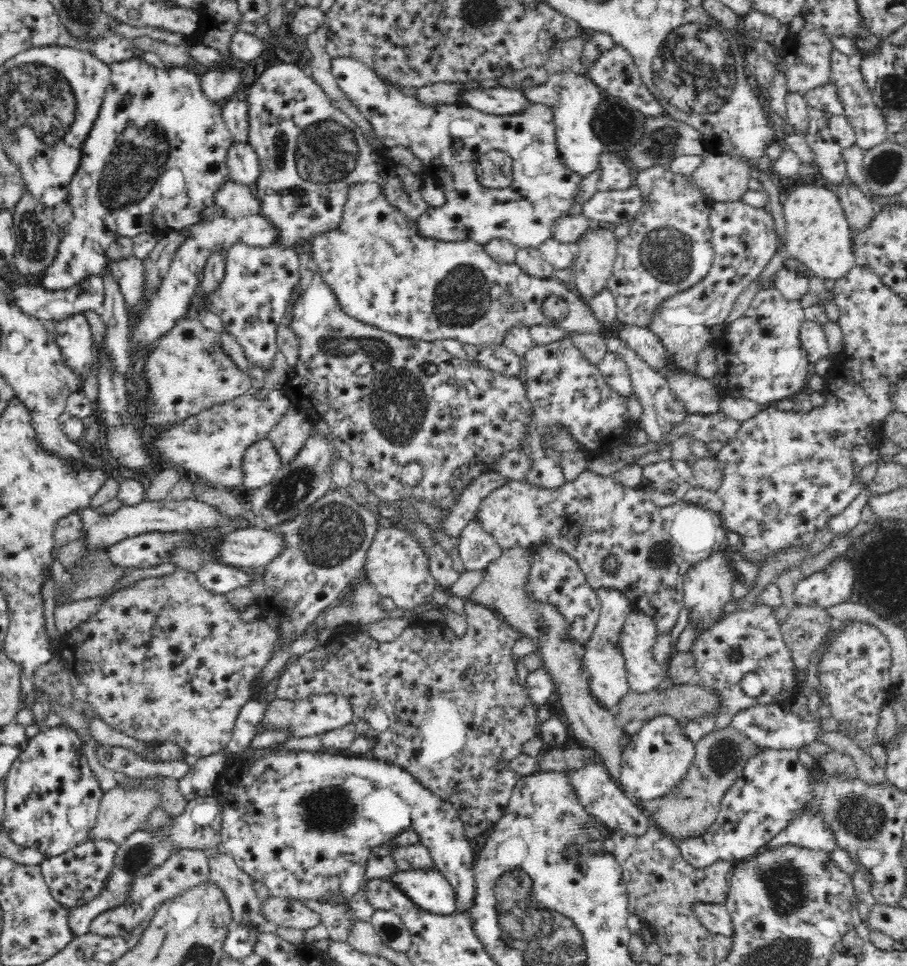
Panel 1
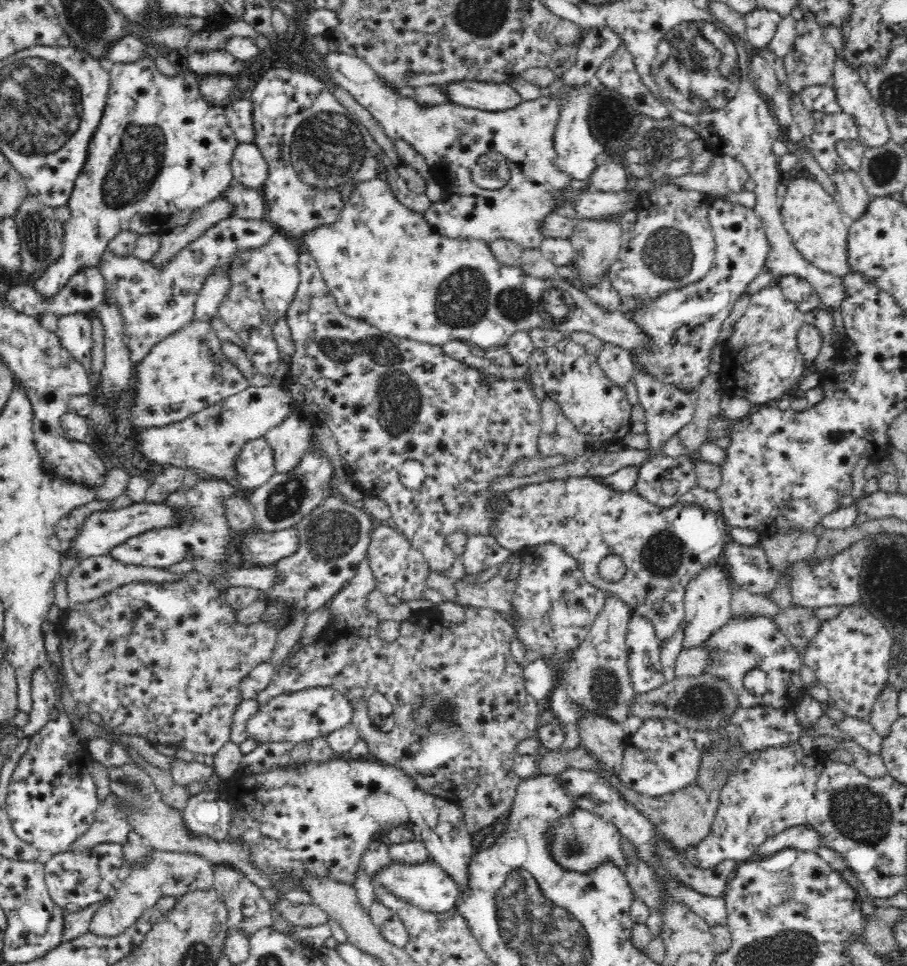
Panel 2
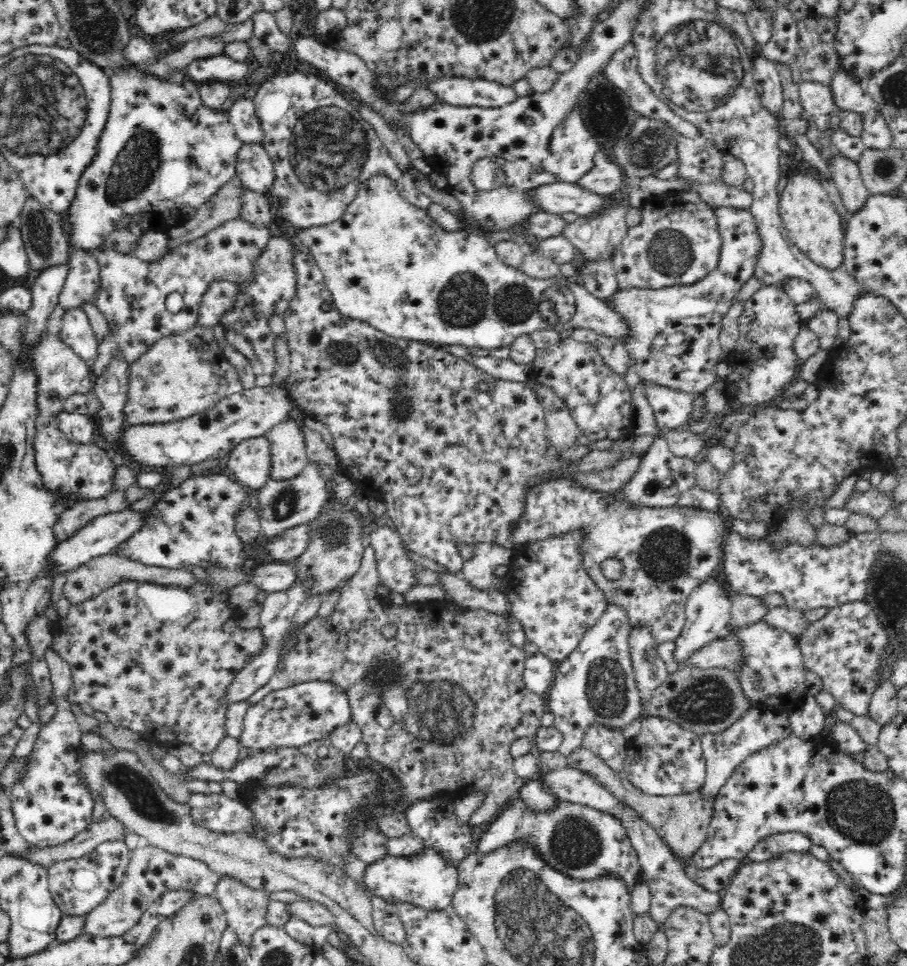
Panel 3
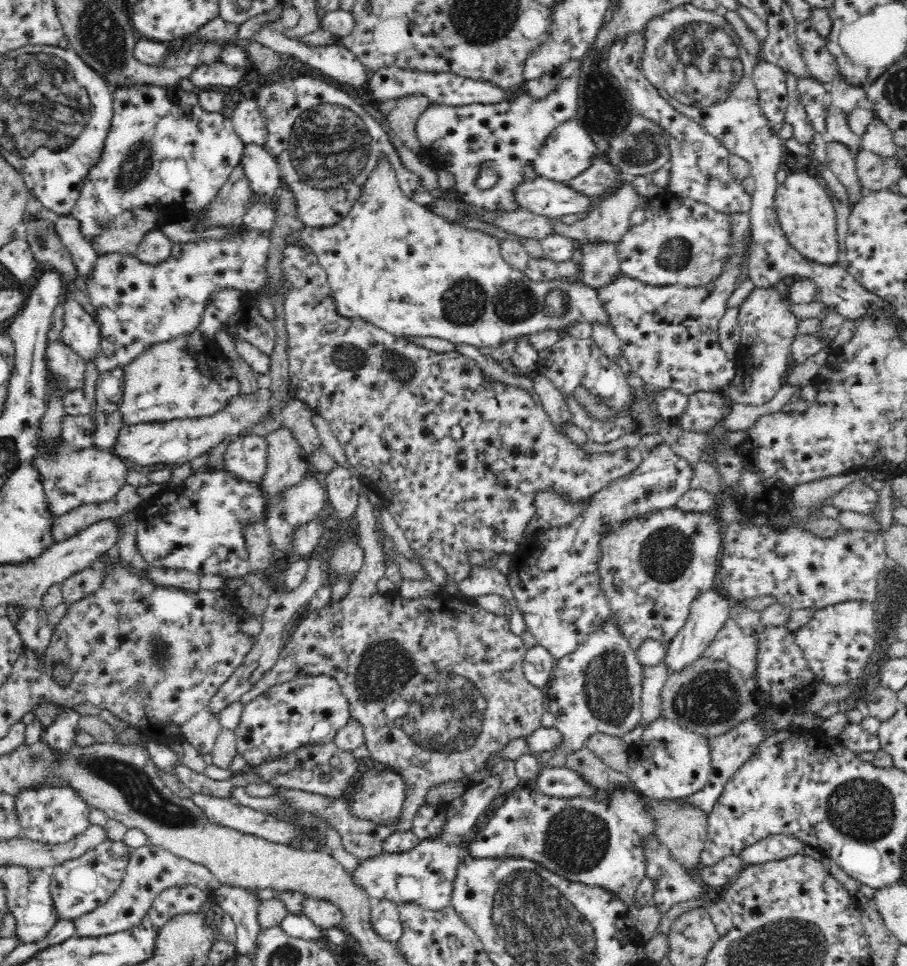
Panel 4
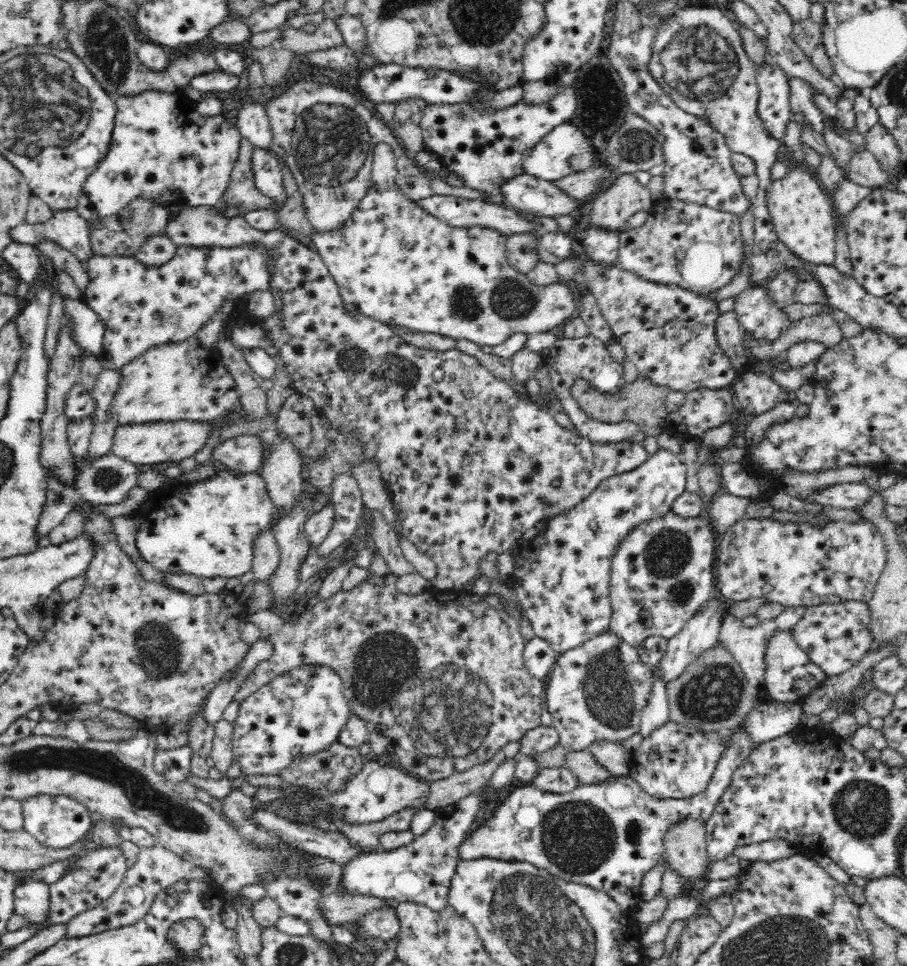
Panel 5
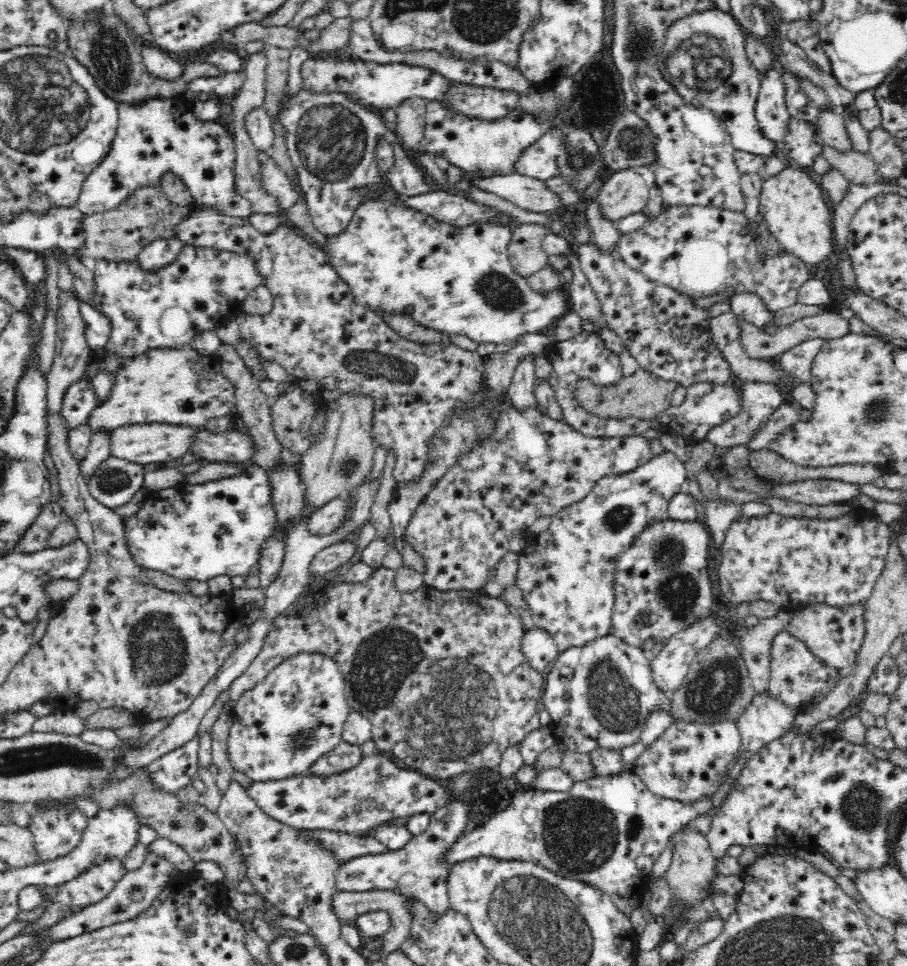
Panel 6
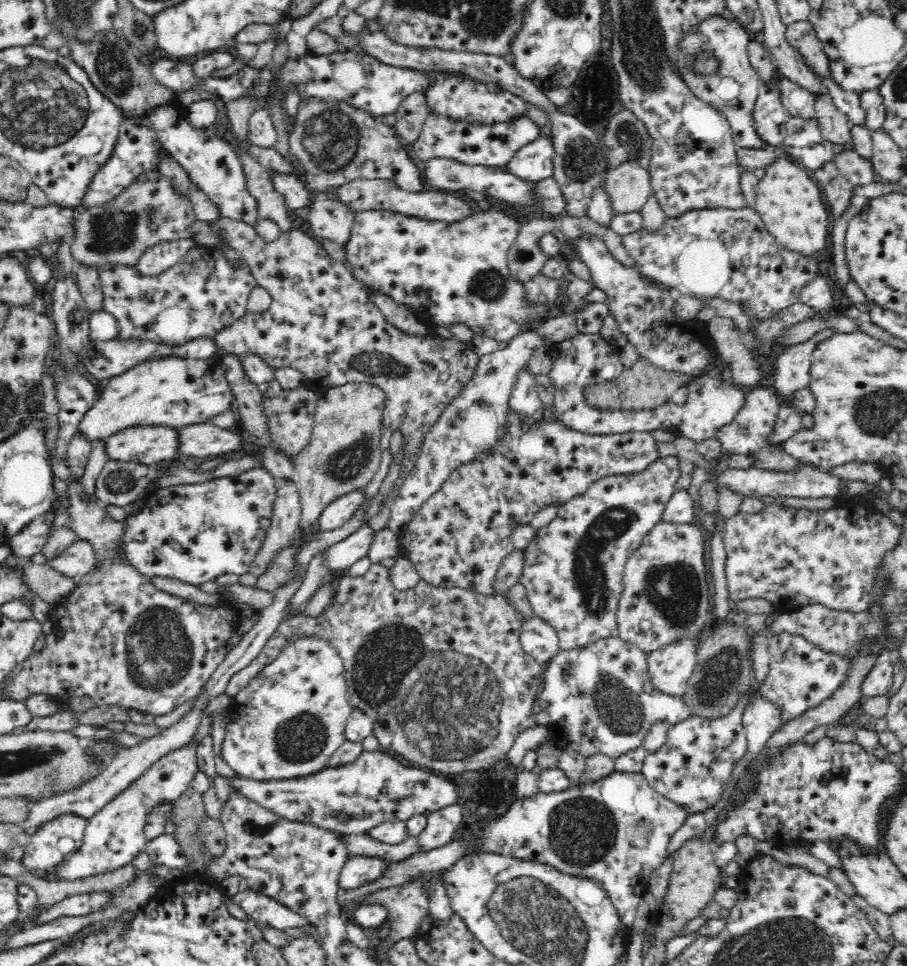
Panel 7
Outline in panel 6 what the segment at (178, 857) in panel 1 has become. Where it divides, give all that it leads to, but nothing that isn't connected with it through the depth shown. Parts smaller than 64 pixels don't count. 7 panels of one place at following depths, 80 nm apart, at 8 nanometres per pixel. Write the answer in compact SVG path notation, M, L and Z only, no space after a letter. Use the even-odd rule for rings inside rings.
M148 849L142 865L135 870L128 870L104 900L68 915L53 927L40 933L49 936L52 942L64 941L90 931L136 918L142 911L151 907L159 892L171 883L172 876L176 871L177 868L167 858Z

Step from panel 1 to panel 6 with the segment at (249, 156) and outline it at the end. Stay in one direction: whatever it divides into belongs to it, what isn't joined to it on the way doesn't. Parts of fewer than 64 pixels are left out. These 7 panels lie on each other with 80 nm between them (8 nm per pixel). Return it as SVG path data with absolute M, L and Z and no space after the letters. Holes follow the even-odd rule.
M258 151L256 158L260 163L260 177L262 177L264 190L276 197L280 208L286 209L294 206L294 203L298 200L298 193L292 187L292 183L286 177L286 173L265 151Z

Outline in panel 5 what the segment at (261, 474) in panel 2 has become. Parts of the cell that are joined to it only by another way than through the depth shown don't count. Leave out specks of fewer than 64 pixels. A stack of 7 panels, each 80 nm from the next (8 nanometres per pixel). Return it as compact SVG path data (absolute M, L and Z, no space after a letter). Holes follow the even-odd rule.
M241 435L219 444L213 460L234 474L261 474L265 462L264 441L258 435Z

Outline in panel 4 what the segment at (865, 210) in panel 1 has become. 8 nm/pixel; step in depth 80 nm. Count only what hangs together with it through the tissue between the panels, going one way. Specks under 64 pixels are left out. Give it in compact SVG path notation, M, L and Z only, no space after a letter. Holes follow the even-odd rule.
M836 141L827 142L827 160L830 170L844 186L847 198L846 202L854 206L862 200L864 186L859 181L857 173L856 155L842 143Z

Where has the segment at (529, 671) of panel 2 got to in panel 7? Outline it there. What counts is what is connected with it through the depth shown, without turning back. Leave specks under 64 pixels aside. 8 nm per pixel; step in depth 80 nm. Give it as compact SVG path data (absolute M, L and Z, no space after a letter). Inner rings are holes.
M540 617L522 621L519 641L523 651L539 665L548 662L561 651L556 631Z

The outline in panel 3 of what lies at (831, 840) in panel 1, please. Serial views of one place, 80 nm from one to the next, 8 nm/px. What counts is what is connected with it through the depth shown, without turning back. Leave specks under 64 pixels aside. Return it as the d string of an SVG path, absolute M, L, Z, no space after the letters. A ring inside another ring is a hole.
M783 832L763 838L747 854L746 861L764 862L782 852L809 852L812 839L803 832Z

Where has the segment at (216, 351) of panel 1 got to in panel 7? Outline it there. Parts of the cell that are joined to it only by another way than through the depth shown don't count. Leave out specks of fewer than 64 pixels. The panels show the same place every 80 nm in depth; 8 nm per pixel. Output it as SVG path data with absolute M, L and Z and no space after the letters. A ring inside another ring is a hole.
M173 354L156 356L109 379L92 408L83 414L79 432L92 441L107 439L119 430L135 426L156 424L179 429L204 424L225 410L230 410L234 399L220 356L207 359L184 358Z

